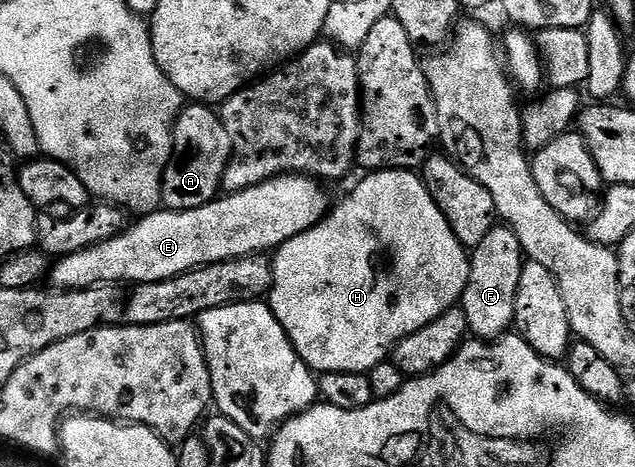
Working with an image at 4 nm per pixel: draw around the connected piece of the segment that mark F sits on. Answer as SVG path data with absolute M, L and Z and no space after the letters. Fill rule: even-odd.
M494 225L487 237L472 248L469 261L469 280L461 294L459 306L469 322L470 332L482 341L500 339L514 326L515 297L519 289L519 273L523 252L519 237L510 227Z

